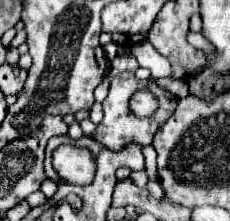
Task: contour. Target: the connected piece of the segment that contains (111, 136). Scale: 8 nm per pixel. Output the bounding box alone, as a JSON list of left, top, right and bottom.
[91,73,177,151]

